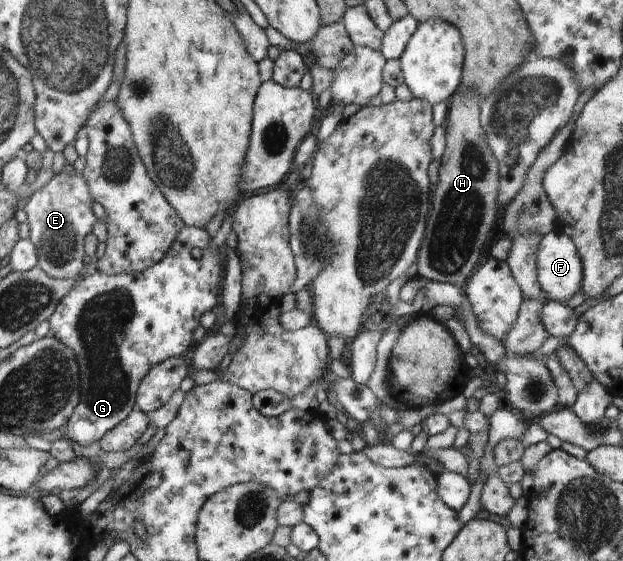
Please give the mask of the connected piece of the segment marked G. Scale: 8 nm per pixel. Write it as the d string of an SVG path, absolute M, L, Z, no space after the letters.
M189 227L181 232L179 239L174 243L174 248L169 252L169 255L158 266L151 268L143 273L128 273L123 275L109 275L97 271L93 275L83 277L74 290L59 304L57 312L50 319L52 326L51 334L61 340L63 344L69 345L71 349L78 354L79 365L82 370L82 404L79 404L77 411L71 418L70 424L62 429L62 432L72 441L80 443L83 446L89 446L94 442L100 442L112 430L119 427L125 420L130 419L131 414L138 408L138 395L142 388L143 382L150 376L153 367L162 364L163 361L171 358L185 357L185 351L192 350L193 340L195 340L195 330L201 326L201 316L205 310L211 310L217 304L219 298L219 284L223 280L223 262L219 256L218 249L215 251L210 248L211 236L207 234L207 230L203 228Z

